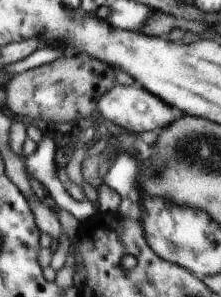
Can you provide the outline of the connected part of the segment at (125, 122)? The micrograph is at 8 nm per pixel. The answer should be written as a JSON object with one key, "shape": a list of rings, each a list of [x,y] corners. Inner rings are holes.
{"shape":[[[116,83],[115,88],[99,98],[99,112],[110,121],[115,127],[133,130],[134,132],[147,132],[147,130],[161,130],[171,122],[173,113],[169,106],[161,102],[160,98],[149,94],[147,89],[133,85],[120,85]]]}

